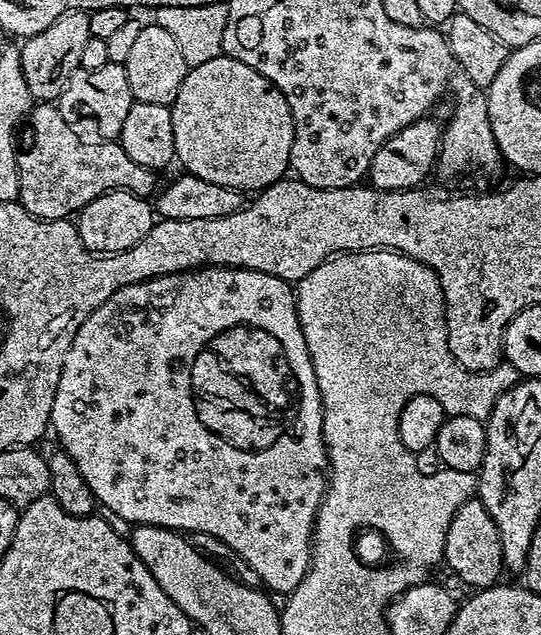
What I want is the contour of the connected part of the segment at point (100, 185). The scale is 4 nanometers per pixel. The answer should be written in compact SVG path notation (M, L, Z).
M39 103L30 110L31 146L17 157L19 166L18 204L43 221L61 221L78 214L93 199L110 189L128 189L138 197L150 198L156 192L156 174L125 155L111 139L82 141L68 118L51 103Z

